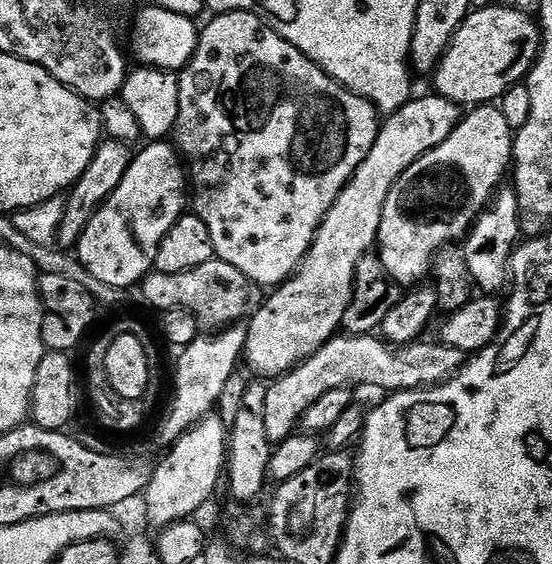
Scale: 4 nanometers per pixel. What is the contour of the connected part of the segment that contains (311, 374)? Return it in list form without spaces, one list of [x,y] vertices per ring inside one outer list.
[[[336,334],[334,339],[328,341],[321,349],[317,349],[317,353],[313,353],[313,357],[309,357],[299,366],[294,367],[292,371],[288,371],[287,374],[279,376],[267,387],[267,396],[265,397],[265,437],[269,437],[269,441],[273,445],[284,443],[289,436],[296,434],[297,428],[302,424],[303,414],[313,405],[313,401],[318,401],[320,397],[325,397],[325,393],[329,393],[333,389],[346,388],[350,379],[355,383],[368,383],[371,387],[384,387],[384,392],[387,393],[421,391],[446,383],[463,366],[465,356],[462,351],[447,347],[438,341],[427,342],[416,341],[407,344],[405,347],[392,347],[374,334]]]

